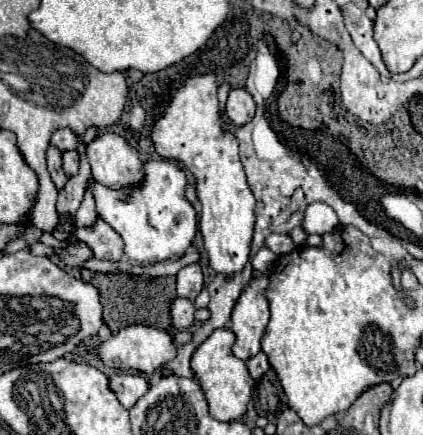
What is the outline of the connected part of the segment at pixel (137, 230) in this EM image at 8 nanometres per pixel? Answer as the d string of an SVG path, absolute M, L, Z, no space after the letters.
M149 161L143 171L145 179L133 191L107 189L95 181L89 181L89 187L95 195L97 213L123 237L127 259L139 265L153 265L185 253L197 233L197 211L185 197L187 177L177 161Z

